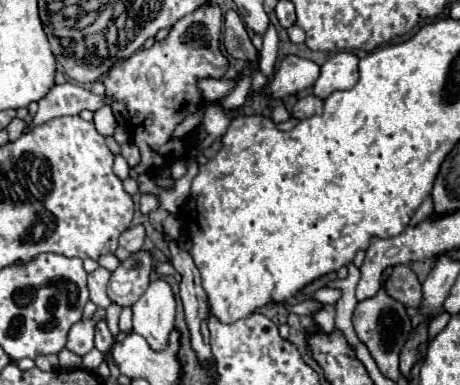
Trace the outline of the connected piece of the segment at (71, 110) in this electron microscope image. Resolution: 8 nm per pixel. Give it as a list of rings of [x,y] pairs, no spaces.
[[[70,81],[62,83],[62,85],[54,85],[40,101],[38,101],[38,113],[34,115],[34,121],[26,127],[32,129],[44,121],[50,121],[54,117],[60,117],[60,115],[76,115],[80,113],[82,109],[90,109],[90,111],[98,111],[102,105],[112,105],[114,99],[112,97],[100,97],[100,95],[94,95],[92,91],[80,87],[80,85],[74,85]]]

